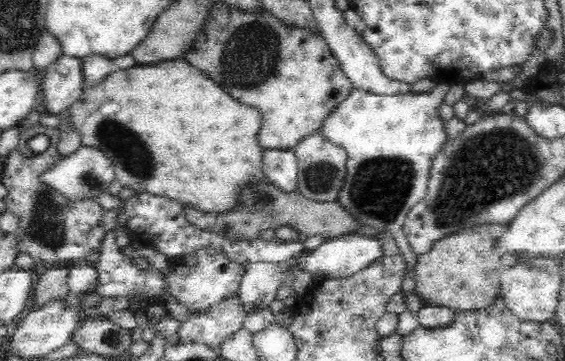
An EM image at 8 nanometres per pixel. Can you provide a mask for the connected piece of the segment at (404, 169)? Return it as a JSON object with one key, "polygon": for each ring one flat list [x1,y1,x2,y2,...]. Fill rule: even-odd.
{"polygon":[[439,83,429,93,398,95,376,95,369,91,359,91,353,88,350,96,343,99,343,103,339,107,335,107,331,111,331,115,327,115,320,130,327,140,339,145,339,148,343,148,347,153,347,177,336,200,341,204,341,207,351,213,351,216,355,217,355,220,359,220,359,224,381,229,381,232,385,231,391,234,397,243,399,252,403,254,403,258,407,262,403,285,401,285,405,297,414,292,413,270,418,256,411,249,402,231,403,225,410,209,425,197,432,161,447,143,446,123,439,118,439,105,444,102,450,87,450,84]]}

